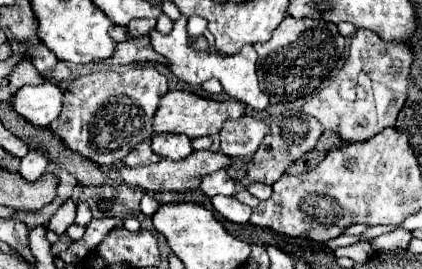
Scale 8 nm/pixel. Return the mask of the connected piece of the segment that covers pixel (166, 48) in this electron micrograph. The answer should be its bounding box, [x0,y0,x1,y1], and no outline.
[150,17,270,111]

